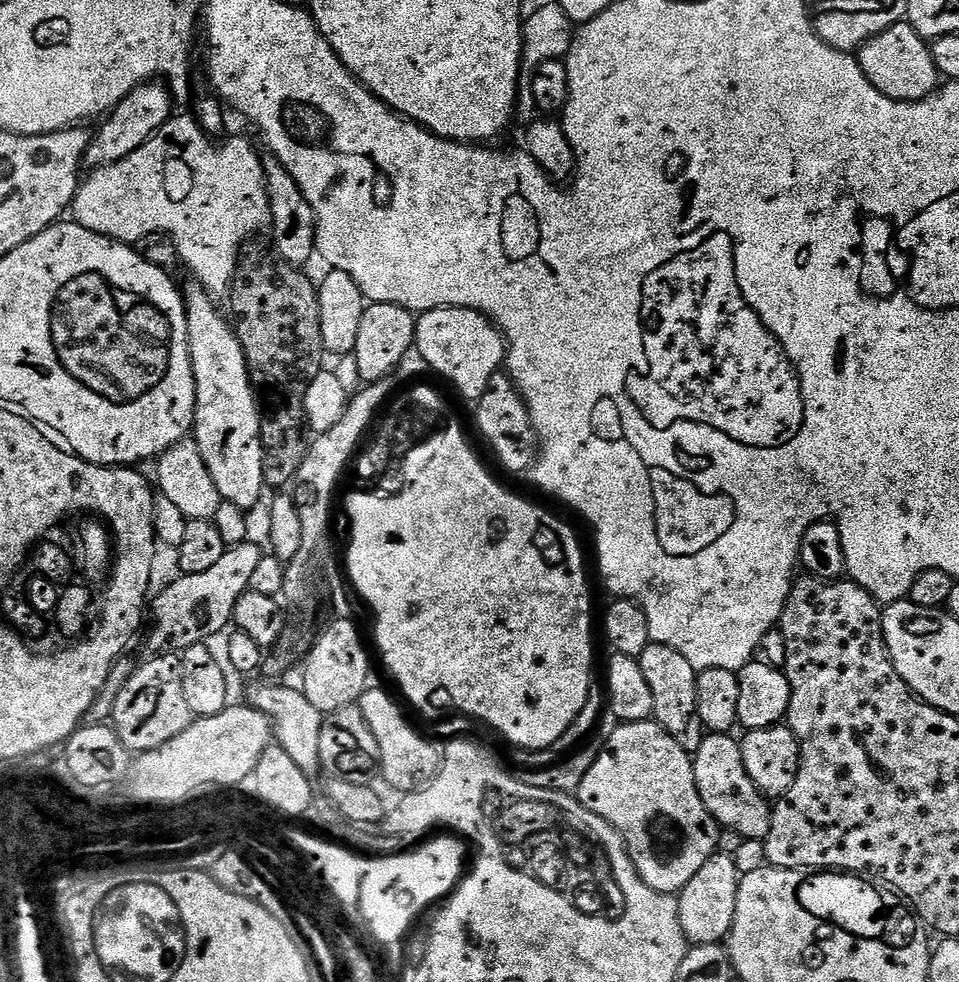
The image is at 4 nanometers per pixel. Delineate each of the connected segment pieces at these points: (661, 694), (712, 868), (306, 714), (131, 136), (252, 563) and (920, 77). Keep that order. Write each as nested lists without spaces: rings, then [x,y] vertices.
[[[650,643],[638,657],[640,669],[650,686],[650,694],[654,694],[654,710],[652,716],[656,723],[690,754],[695,754],[698,746],[702,746],[706,729],[702,718],[698,718],[698,670],[678,654],[678,650],[670,650],[670,646]]]
[[[717,851],[715,856],[706,858],[702,870],[698,870],[698,874],[694,874],[690,882],[686,882],[686,886],[676,896],[676,901],[678,922],[682,922],[682,934],[688,939],[689,945],[727,941],[734,922],[734,906],[741,875],[736,865],[736,857]]]
[[[276,682],[268,684],[252,684],[248,688],[248,700],[247,703],[251,707],[256,708],[258,711],[263,712],[265,716],[273,724],[273,739],[277,744],[277,747],[282,748],[289,754],[290,758],[293,759],[302,772],[306,774],[308,779],[317,779],[317,775],[321,775],[322,769],[320,767],[320,751],[319,739],[321,738],[321,726],[324,721],[325,715],[320,710],[315,709],[309,701],[307,701],[303,689],[299,687],[290,688],[288,686],[278,686]]]
[[[163,83],[139,84],[122,103],[112,109],[110,115],[103,121],[105,124],[89,139],[84,164],[89,169],[95,170],[107,164],[122,162],[126,154],[134,154],[138,146],[145,144],[166,121],[172,119],[174,115],[172,104],[174,105],[173,97]]]
[[[252,543],[225,547],[222,559],[210,566],[210,570],[189,576],[181,574],[172,585],[154,596],[150,604],[150,627],[147,629],[148,644],[153,653],[163,653],[167,644],[177,650],[203,644],[211,641],[211,636],[218,635],[220,631],[223,633],[233,623],[234,606],[238,598],[248,591],[250,574],[258,566],[262,555],[262,549]]]
[[[907,22],[890,26],[866,41],[858,49],[858,59],[866,78],[870,78],[872,85],[886,98],[902,102],[924,100],[937,91],[942,80],[929,41],[923,40]]]

